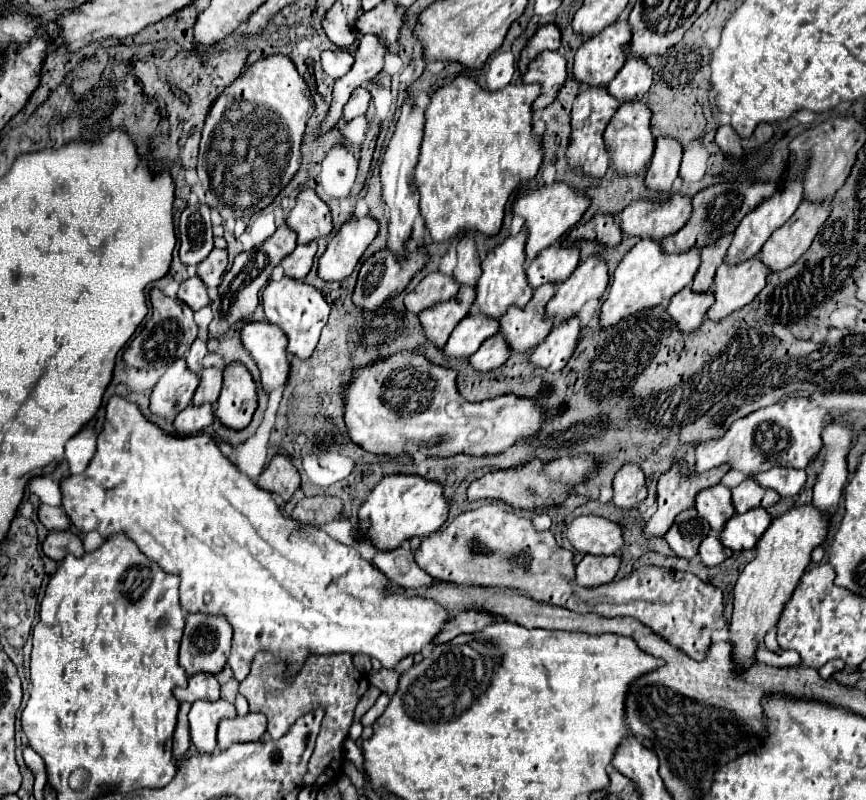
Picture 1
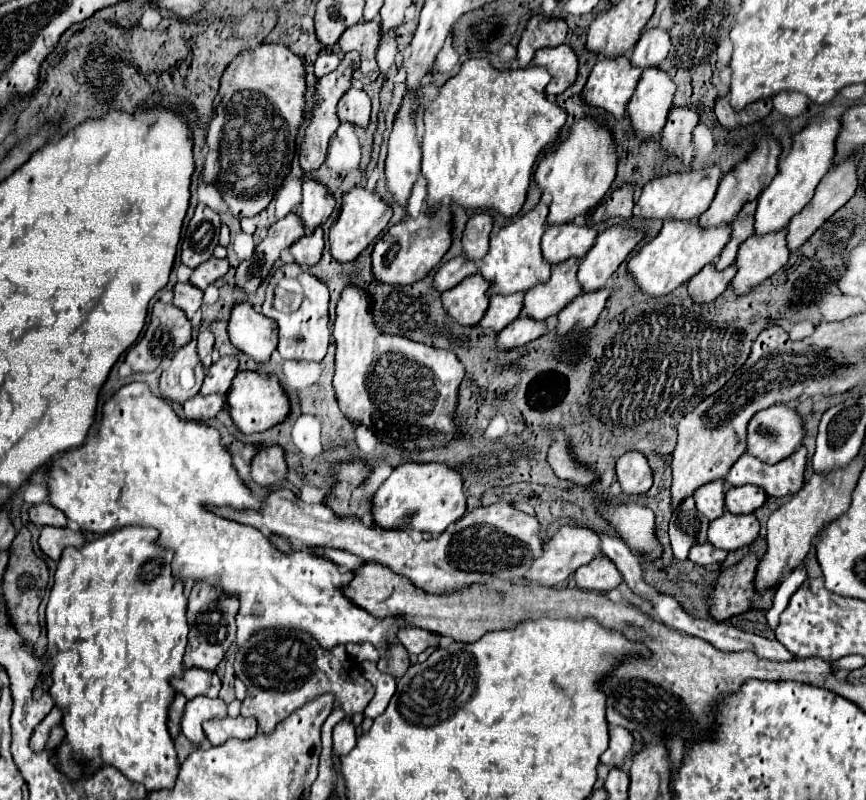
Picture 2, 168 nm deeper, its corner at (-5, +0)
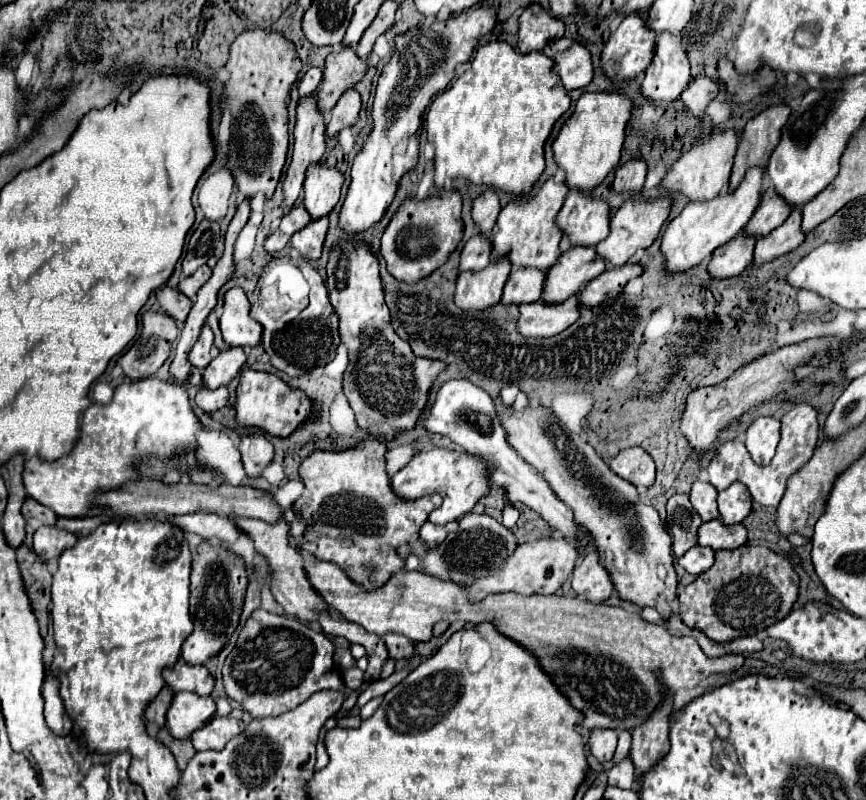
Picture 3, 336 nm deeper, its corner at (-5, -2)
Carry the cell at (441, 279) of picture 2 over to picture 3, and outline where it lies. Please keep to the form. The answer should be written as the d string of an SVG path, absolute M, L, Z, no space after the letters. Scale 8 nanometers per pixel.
M474 235L462 249L460 253L460 265L458 265L458 273L464 271L472 271L478 273L482 271L488 263L490 263L490 247L492 243Z

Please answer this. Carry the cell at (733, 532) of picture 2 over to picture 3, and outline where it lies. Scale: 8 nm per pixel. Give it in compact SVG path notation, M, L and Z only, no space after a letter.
M720 519L702 523L698 529L698 543L708 545L714 551L718 549L738 549L746 543L746 527L742 523L724 525Z

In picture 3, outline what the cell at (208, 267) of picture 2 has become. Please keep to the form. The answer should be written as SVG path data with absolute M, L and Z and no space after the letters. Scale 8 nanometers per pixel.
M204 265L204 267L198 269L196 273L192 273L190 277L184 277L184 279L178 283L178 289L180 289L186 297L194 299L196 293L198 293L198 289L208 281L210 275L212 275L212 269L210 269L208 265Z

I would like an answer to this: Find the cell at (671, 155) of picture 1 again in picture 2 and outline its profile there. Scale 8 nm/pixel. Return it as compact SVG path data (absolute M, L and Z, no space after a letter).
M672 107L662 131L662 147L666 153L682 159L684 147L692 143L692 131L698 125L698 111L690 107Z

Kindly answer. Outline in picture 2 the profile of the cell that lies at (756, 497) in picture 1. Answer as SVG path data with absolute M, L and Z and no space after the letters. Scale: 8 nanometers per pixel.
M756 485L730 487L724 497L724 505L730 513L754 513L766 501L766 493Z

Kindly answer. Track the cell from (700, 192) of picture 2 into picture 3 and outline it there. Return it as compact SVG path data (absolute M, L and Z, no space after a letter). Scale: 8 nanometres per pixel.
M734 131L716 133L716 135L712 135L708 141L700 143L700 145L694 145L694 147L692 147L690 151L686 151L686 153L670 167L670 171L664 175L664 179L662 179L660 185L658 185L660 193L676 191L676 193L688 197L692 203L694 203L694 201L710 201L710 199L714 199L714 197L716 197L718 193L722 193L722 189L728 185L736 147L738 147L738 137L736 137Z

